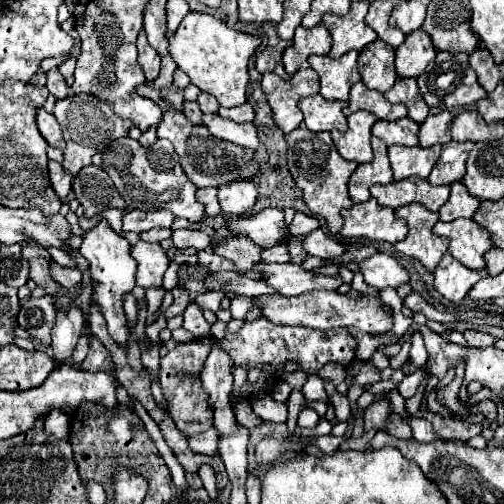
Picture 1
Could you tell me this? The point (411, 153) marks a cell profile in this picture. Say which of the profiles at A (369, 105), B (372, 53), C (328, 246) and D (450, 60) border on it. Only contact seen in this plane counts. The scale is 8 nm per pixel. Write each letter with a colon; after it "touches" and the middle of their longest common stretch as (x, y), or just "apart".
A: apart
B: apart
C: apart
D: apart

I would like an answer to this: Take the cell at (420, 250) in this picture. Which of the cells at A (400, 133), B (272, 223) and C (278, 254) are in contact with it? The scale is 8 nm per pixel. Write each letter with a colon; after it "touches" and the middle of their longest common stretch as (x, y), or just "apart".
A: apart
B: apart
C: apart

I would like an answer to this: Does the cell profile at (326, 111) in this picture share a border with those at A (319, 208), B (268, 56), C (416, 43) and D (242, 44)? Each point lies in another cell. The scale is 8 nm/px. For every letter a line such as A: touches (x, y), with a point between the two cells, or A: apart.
A: touches (313, 130)
B: apart
C: apart
D: apart

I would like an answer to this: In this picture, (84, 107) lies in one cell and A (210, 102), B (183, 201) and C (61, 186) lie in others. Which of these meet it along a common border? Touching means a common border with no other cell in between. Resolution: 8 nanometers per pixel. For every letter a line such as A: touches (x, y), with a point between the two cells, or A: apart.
A: apart
B: touches (107, 146)
C: touches (67, 170)

